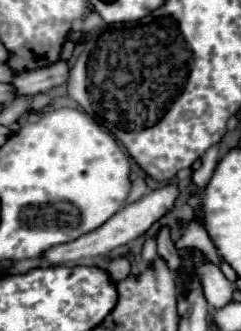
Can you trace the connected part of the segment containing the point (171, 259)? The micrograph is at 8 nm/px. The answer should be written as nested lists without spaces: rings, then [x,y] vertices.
[[[161,229],[159,231],[159,237],[157,237],[157,251],[159,251],[159,257],[167,263],[167,267],[171,271],[179,271],[181,267],[181,259],[179,259],[179,253],[169,237],[169,229]]]

